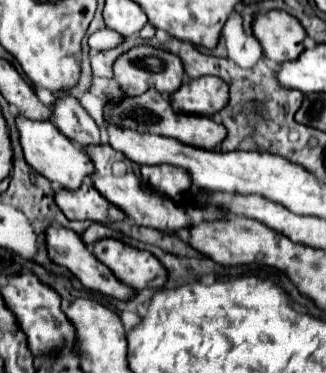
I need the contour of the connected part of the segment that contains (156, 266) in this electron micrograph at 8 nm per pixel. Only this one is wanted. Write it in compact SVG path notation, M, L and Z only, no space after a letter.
M105 238L93 244L93 254L101 260L111 272L135 290L149 288L149 284L157 278L157 288L163 288L169 280L167 268L147 250L139 250L123 244L121 240Z

